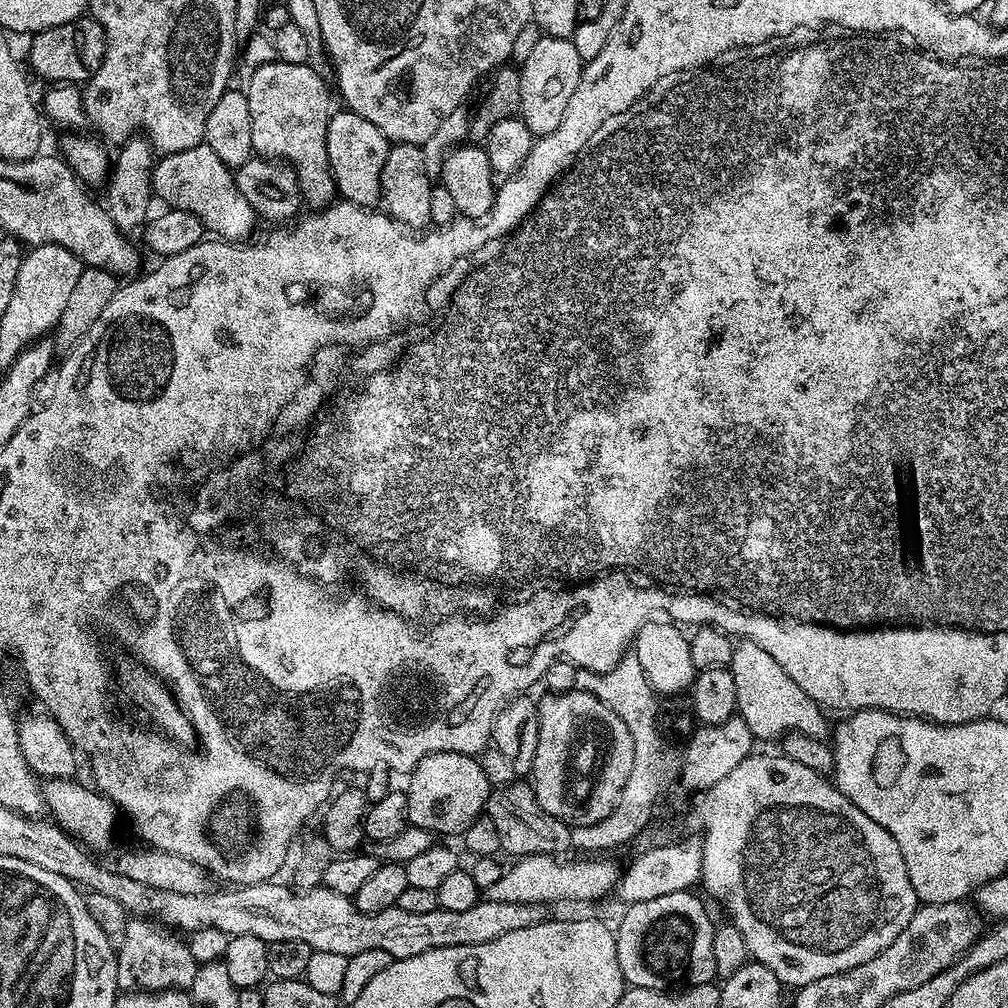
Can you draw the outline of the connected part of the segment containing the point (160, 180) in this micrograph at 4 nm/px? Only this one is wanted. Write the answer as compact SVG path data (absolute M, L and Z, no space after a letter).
M201 142L190 150L178 150L161 155L152 170L152 191L165 200L168 208L186 210L203 222L209 233L221 240L244 242L253 235L252 227L258 224L258 217L250 206L246 194L238 190L233 169Z

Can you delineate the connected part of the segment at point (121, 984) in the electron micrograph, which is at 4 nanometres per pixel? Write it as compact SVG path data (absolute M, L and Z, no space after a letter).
M152 918L129 919L116 954L116 986L124 992L137 990L188 990L198 967L189 945L175 931Z

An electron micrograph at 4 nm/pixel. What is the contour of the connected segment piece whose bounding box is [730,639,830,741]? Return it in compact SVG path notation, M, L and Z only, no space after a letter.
M741 639L732 649L730 667L734 674L734 687L738 690L737 713L744 719L746 726L750 726L753 737L757 741L776 739L779 741L781 738L793 734L817 738L827 737L827 732L829 735L830 724L828 728L828 720L824 717L825 709L812 700L810 694L806 694L806 690L802 690L802 686L798 686L798 682L794 682L794 678L790 678L790 674L786 674L786 670L782 670L782 666L778 666L778 662L774 662L774 658L770 658L770 654L766 654L766 650L762 650L762 646L758 646L752 640Z

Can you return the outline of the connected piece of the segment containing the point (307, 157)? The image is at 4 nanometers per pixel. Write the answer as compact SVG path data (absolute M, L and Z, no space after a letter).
M269 59L269 64L260 64L252 72L246 91L250 102L250 138L252 151L265 158L279 158L296 169L300 190L305 201L312 206L327 206L337 199L336 183L326 154L326 130L334 111L328 97L325 77L319 76L309 64L291 64L285 60Z

